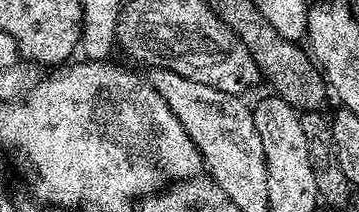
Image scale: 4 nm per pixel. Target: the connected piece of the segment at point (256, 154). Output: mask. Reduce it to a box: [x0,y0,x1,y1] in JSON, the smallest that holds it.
[151,69,265,186]

